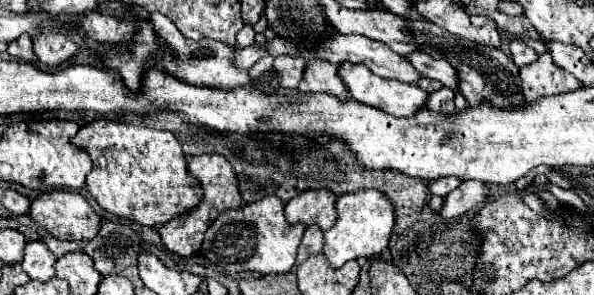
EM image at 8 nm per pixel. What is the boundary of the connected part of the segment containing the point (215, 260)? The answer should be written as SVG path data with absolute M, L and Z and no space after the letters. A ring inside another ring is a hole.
M276 196L262 198L236 210L222 212L206 230L202 242L202 256L212 262L220 272L258 272L258 274L284 274L290 272L296 260L296 250L306 226L288 224L284 218L284 202Z

